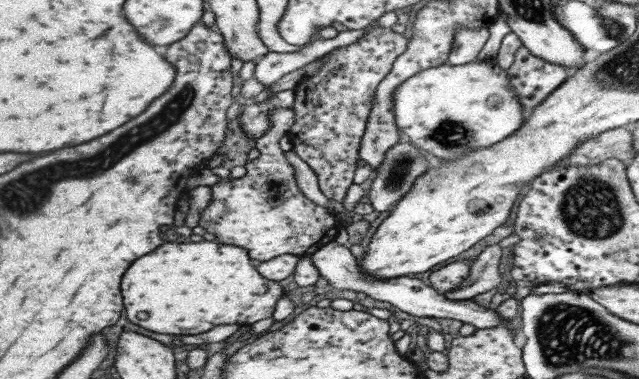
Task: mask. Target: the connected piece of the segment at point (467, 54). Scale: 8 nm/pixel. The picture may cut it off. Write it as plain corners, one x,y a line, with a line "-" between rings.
480,27
475,29
459,28
453,34
451,50
447,54
445,64
465,65
476,62
476,57
487,42
489,31
487,28

